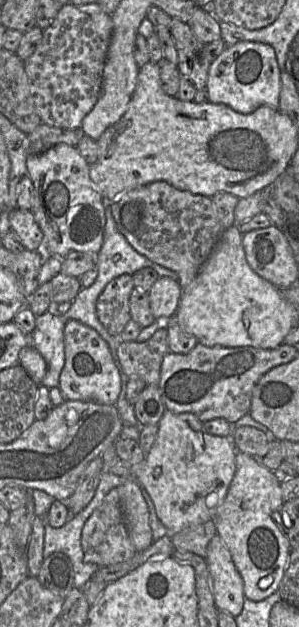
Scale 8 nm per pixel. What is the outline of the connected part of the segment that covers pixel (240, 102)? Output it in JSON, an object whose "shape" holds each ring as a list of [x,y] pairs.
{"shape":[[[250,41],[226,46],[208,70],[205,87],[208,102],[225,104],[241,114],[252,113],[261,106],[279,110],[280,73],[272,46]]]}

